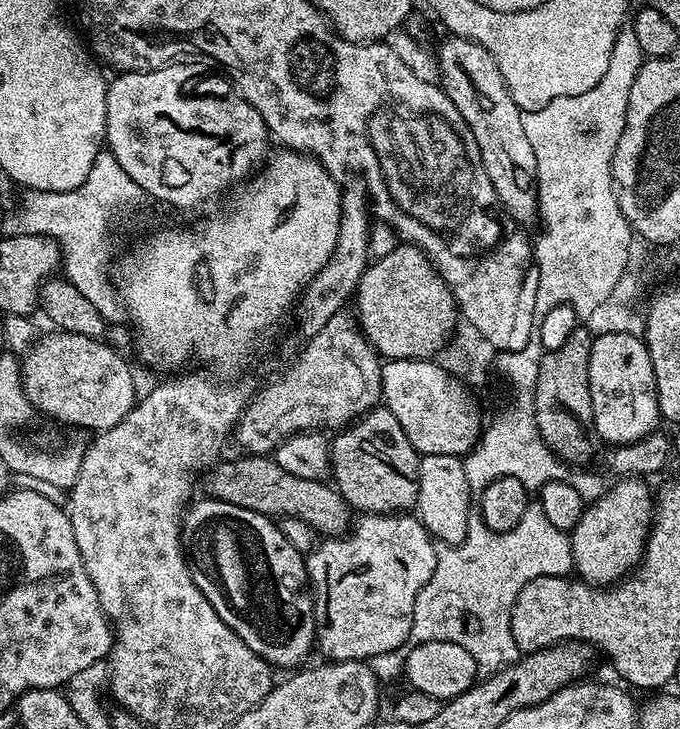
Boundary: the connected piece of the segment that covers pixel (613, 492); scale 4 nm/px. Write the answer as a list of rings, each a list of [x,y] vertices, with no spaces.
[[[620,478],[617,479],[615,483],[609,487],[608,491],[605,492],[603,496],[596,497],[595,500],[591,501],[591,503],[589,503],[587,507],[581,511],[576,523],[573,524],[570,529],[570,539],[572,542],[572,562],[574,565],[575,575],[579,577],[579,579],[583,580],[584,583],[593,586],[612,586],[623,580],[625,576],[629,575],[632,569],[637,567],[637,565],[643,561],[644,550],[648,546],[648,534],[652,531],[652,522],[654,519],[654,492],[651,492],[651,490],[644,485],[647,483],[640,478]]]

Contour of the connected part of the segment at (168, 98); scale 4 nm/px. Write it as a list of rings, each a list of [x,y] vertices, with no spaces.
[[[185,62],[168,64],[165,68],[149,72],[122,72],[111,77],[106,94],[106,134],[104,138],[107,151],[112,152],[122,169],[126,170],[126,173],[142,188],[148,198],[165,200],[172,208],[200,208],[207,200],[212,200],[215,196],[222,195],[221,197],[223,197],[233,186],[239,185],[245,178],[251,177],[261,167],[262,161],[269,151],[270,133],[262,114],[258,114],[256,107],[245,96],[241,96],[237,92],[235,84],[227,75],[203,76],[195,68],[196,66],[195,63]]]

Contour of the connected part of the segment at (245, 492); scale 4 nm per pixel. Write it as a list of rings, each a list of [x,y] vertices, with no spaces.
[[[241,456],[238,460],[217,463],[210,471],[208,486],[213,499],[230,502],[246,510],[254,510],[269,518],[290,516],[299,518],[322,536],[338,538],[345,535],[352,524],[351,509],[335,487],[323,481],[295,477],[287,473],[270,456]]]

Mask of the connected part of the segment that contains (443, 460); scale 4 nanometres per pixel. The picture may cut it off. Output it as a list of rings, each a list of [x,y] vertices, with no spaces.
[[[450,454],[421,456],[415,511],[432,536],[444,546],[460,544],[468,537],[468,516],[474,511],[474,494],[468,485],[464,461]]]

